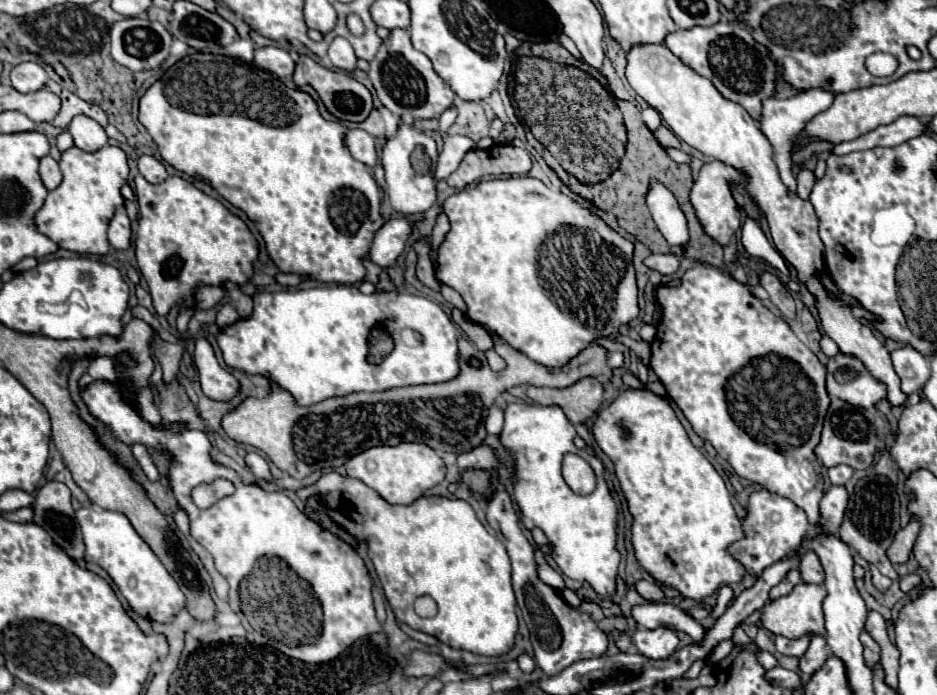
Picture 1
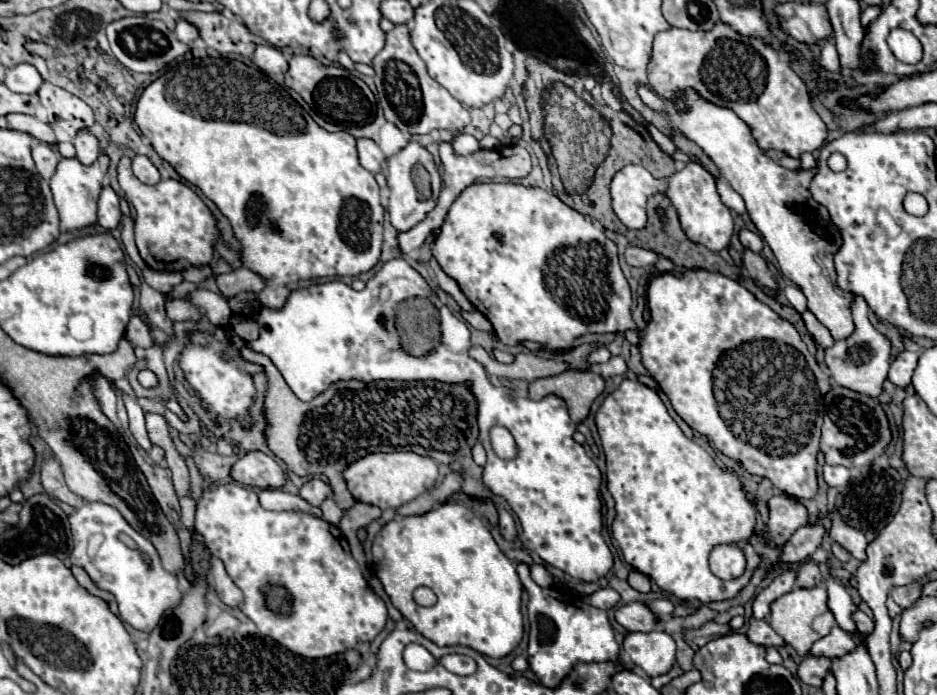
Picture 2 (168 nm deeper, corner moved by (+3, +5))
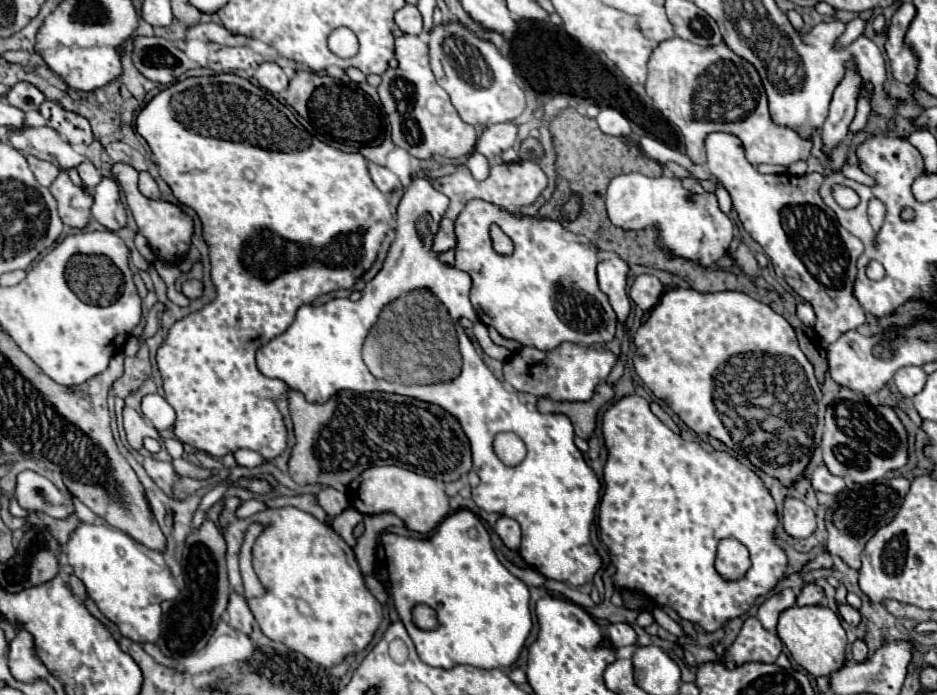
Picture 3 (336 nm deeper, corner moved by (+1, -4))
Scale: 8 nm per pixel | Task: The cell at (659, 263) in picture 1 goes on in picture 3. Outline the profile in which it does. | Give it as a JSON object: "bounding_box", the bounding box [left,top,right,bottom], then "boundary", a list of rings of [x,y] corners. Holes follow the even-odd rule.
{"bounding_box":[598,255,630,329],"boundary":[[[610,255],[598,263],[598,283],[602,291],[606,291],[622,329],[626,329],[626,321],[630,315],[630,297],[622,297],[628,295],[626,293],[628,271],[630,271],[628,263],[618,255]]]}

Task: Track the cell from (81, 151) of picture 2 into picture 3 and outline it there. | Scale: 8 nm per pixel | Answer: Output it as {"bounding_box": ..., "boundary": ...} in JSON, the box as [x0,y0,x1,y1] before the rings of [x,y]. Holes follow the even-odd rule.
{"bounding_box":[78,161,102,189],"boundary":[[[84,161],[82,165],[78,165],[78,173],[80,173],[82,183],[84,183],[88,189],[96,187],[96,185],[102,181],[102,173],[100,173],[100,169],[96,169],[90,161]]]}

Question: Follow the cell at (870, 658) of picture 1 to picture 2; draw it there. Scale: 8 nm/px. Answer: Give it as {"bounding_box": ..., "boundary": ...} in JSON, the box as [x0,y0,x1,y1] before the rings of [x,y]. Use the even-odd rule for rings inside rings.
{"bounding_box":[852,610,874,634],"boundary":[[[856,610],[856,612],[852,614],[852,620],[854,620],[858,632],[862,632],[862,634],[870,634],[872,628],[874,628],[874,620],[872,620],[870,616],[866,616],[862,610]]]}

